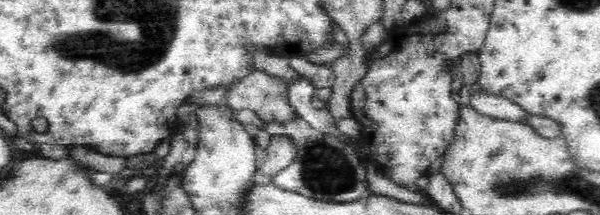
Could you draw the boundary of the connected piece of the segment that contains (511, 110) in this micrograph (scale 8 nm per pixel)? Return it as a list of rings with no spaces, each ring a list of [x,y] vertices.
[[[483,90],[471,95],[470,104],[477,112],[501,120],[523,121],[529,116],[528,112],[525,112],[518,104],[505,98],[493,96]]]

